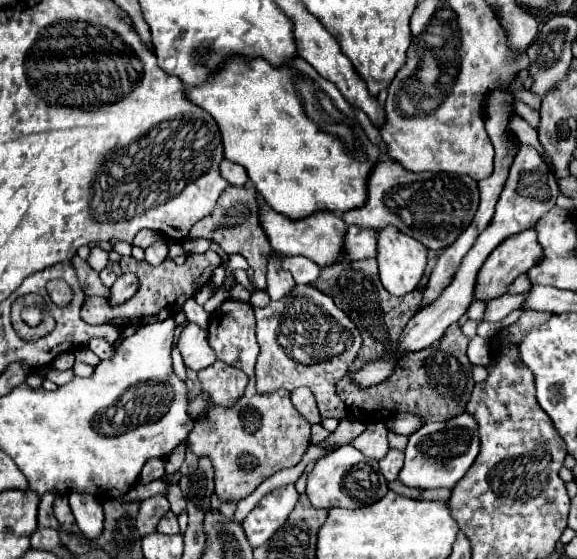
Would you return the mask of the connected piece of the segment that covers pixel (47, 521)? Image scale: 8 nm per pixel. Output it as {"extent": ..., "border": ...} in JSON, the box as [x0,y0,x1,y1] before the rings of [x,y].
{"extent":[38,493,58,529],"border":[[[44,493],[40,497],[40,505],[38,505],[38,527],[52,527],[58,529],[58,519],[54,515],[54,493]]]}

